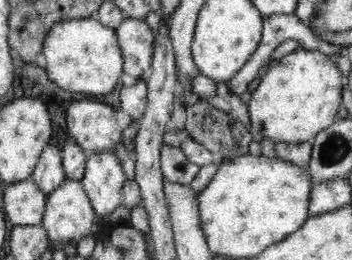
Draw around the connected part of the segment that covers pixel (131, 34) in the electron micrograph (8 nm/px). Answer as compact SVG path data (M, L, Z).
M127 18L115 29L124 64L123 72L142 78L150 71L153 60L155 32L144 18Z

